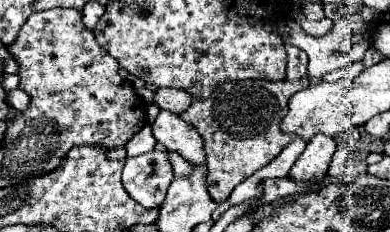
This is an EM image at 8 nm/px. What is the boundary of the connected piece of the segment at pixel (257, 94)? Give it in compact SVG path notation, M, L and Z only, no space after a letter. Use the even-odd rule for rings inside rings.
M304 77L302 81L232 81L226 85L220 85L210 99L206 101L192 101L192 105L182 113L182 119L186 123L190 123L192 127L196 127L196 131L202 135L204 139L204 149L206 149L206 189L208 195L212 197L212 201L222 203L230 197L232 189L242 183L244 179L248 179L252 173L256 173L258 169L262 169L264 165L268 165L286 145L292 143L294 137L284 135L280 131L280 121L288 111L288 99L304 89L308 85L308 77Z

